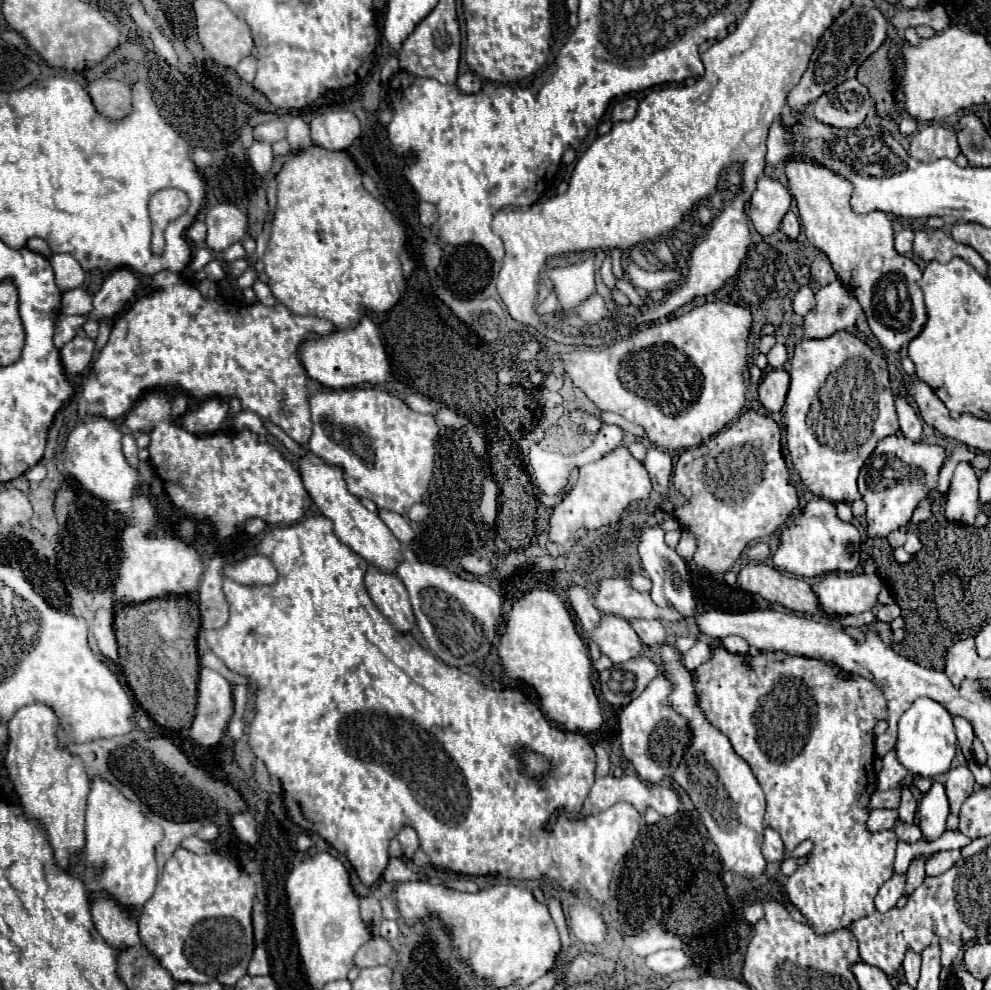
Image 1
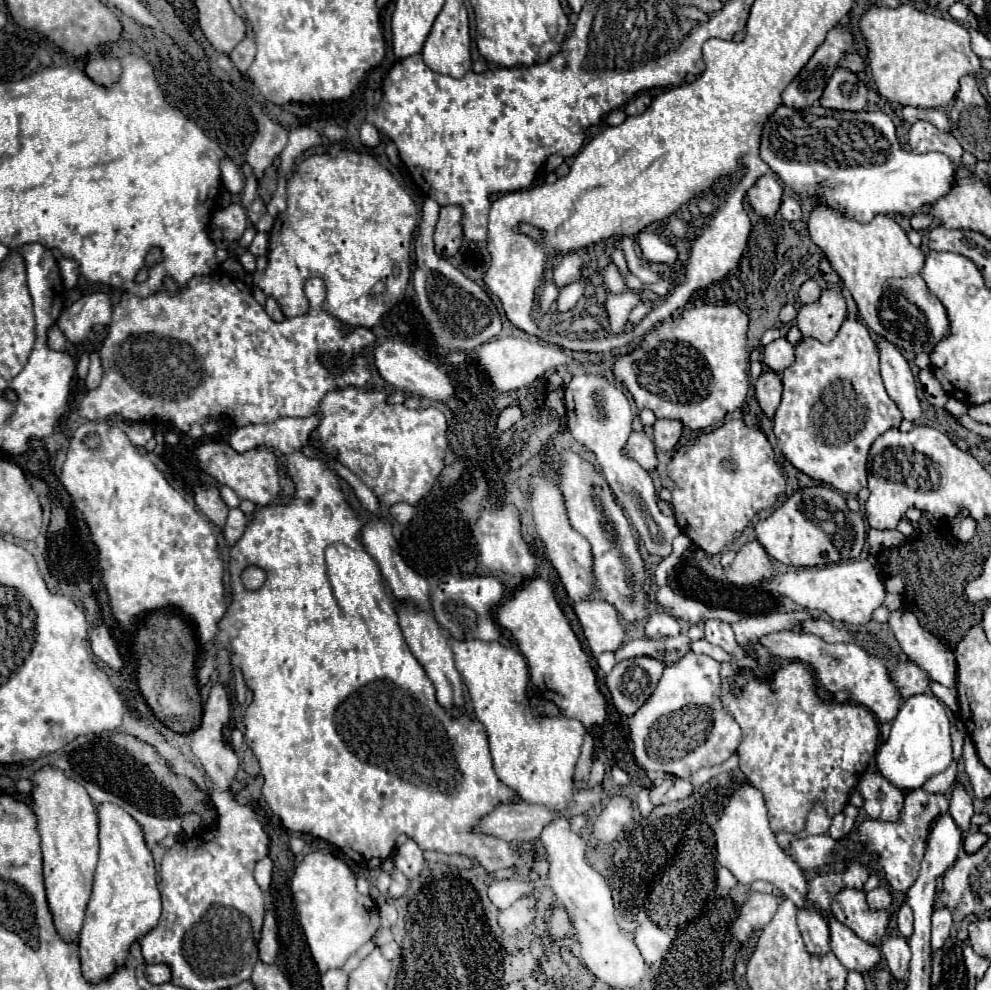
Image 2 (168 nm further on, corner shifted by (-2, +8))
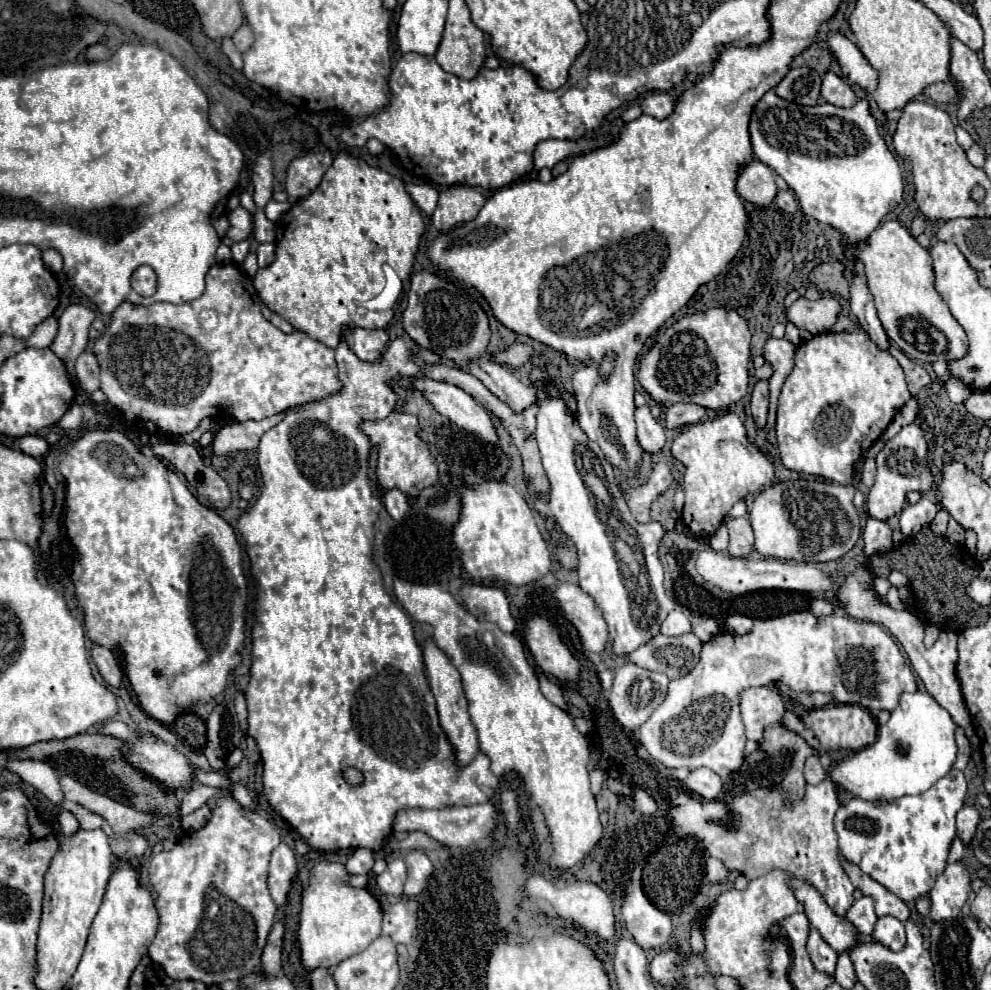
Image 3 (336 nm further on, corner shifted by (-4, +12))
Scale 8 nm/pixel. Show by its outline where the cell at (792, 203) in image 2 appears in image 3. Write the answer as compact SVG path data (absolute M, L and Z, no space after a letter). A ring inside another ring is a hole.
M778 191L776 205L782 211L788 211L788 213L796 213L796 209L798 209L798 203L796 203L796 199L794 199L794 195L790 191Z

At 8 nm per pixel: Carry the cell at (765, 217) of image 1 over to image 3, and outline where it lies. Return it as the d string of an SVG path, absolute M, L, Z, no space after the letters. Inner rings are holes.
M756 159L746 163L738 171L736 191L742 199L754 205L768 205L776 197L776 191L778 191L774 181L774 171Z

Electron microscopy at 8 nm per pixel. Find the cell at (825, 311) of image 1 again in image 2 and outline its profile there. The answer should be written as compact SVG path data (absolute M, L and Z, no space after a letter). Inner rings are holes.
M824 289L820 299L810 305L802 305L796 325L806 337L814 337L820 343L828 343L838 333L846 319L846 299L836 289Z

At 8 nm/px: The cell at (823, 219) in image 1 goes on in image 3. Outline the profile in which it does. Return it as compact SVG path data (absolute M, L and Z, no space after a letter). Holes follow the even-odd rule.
M886 221L880 225L868 239L868 247L858 251L856 247L848 247L848 261L860 259L864 263L866 279L870 291L876 299L878 317L888 339L900 347L910 359L918 363L934 363L934 361L956 361L962 359L968 351L968 339L964 329L952 319L948 307L940 299L934 289L934 267L930 253L920 247L920 243L898 223Z

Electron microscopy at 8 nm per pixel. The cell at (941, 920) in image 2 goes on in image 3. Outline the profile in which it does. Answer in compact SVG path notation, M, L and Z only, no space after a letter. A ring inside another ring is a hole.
M962 861L950 863L930 891L930 917L940 921L960 915L960 909L970 895L970 883L972 877L968 867Z

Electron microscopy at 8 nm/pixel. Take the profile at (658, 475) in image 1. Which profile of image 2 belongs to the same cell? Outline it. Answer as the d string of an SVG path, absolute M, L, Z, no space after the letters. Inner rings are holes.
M658 419L654 423L654 433L652 433L652 441L656 447L656 453L666 453L672 451L676 447L676 443L680 441L682 435L682 423L678 421L670 421L670 419Z

